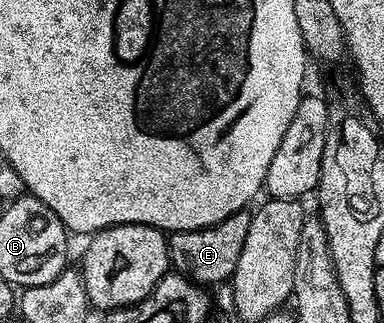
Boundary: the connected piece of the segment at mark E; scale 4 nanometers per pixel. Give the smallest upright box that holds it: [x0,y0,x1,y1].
[168,210,252,286]

